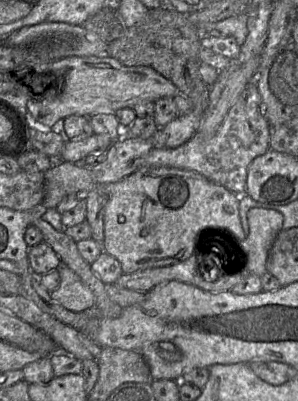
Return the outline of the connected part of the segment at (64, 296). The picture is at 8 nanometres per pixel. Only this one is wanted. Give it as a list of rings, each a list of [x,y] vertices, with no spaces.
[[[62,262],[59,270],[60,283],[50,293],[51,298],[71,311],[81,312],[92,308],[95,303],[95,297],[89,287]]]

